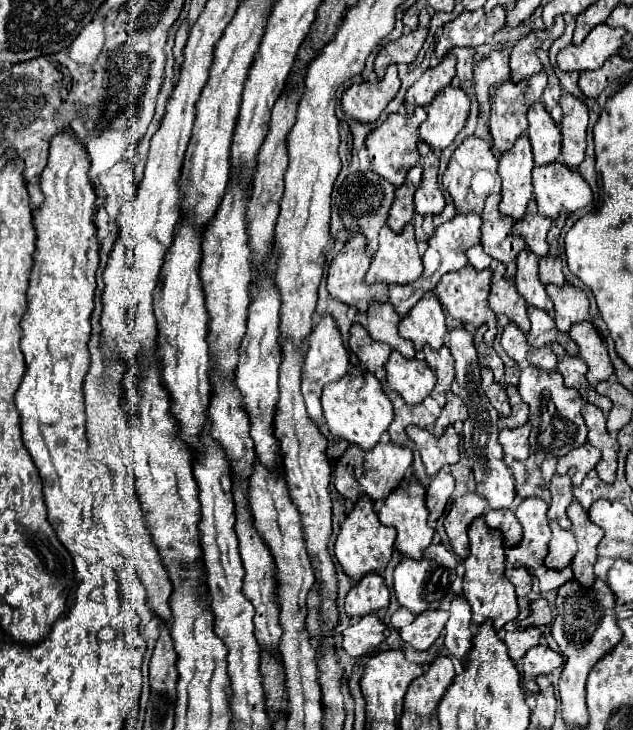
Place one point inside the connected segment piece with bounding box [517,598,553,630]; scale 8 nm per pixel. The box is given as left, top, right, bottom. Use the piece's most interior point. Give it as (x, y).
(540, 615)

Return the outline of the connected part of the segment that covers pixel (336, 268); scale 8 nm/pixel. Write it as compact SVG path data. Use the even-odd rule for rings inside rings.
M359 234L353 236L351 242L347 242L347 246L343 246L343 250L331 260L331 266L327 270L327 292L339 302L345 302L347 306L355 306L359 312L365 312L371 300L379 300L379 302L389 300L385 284L367 284L365 282L365 274L371 264L365 244L367 244L367 240L363 236L359 236Z

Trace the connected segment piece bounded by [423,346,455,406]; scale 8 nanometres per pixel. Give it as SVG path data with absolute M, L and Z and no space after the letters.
M427 346L427 348L423 348L423 352L425 352L425 360L427 360L429 368L437 374L437 384L435 384L435 388L431 392L431 398L435 398L439 406L445 406L445 394L449 392L451 382L455 378L451 352L447 350L447 346L443 346L441 350L431 350Z

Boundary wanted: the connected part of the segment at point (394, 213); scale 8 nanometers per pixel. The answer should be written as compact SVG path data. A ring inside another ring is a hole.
M421 166L411 168L407 178L405 178L405 182L403 182L403 186L395 190L395 202L393 202L393 206L389 210L389 218L387 218L389 228L395 230L395 232L401 232L403 226L409 224L413 214L415 214L413 194L415 194L415 190L421 184L421 174L423 174Z

